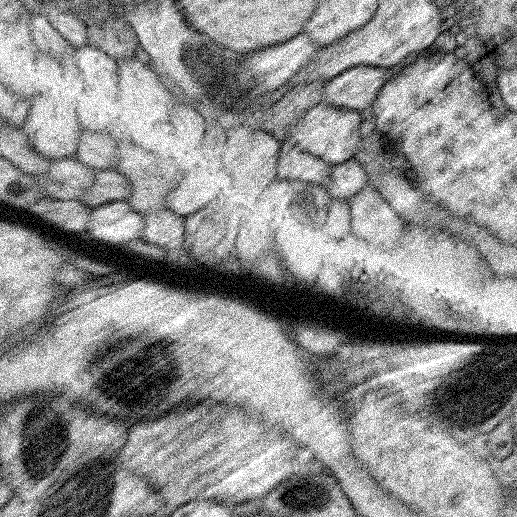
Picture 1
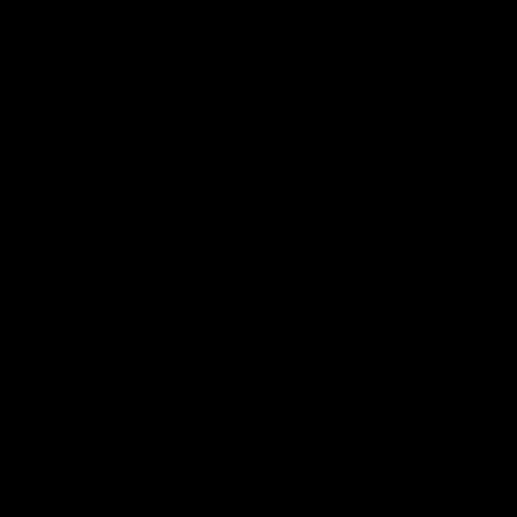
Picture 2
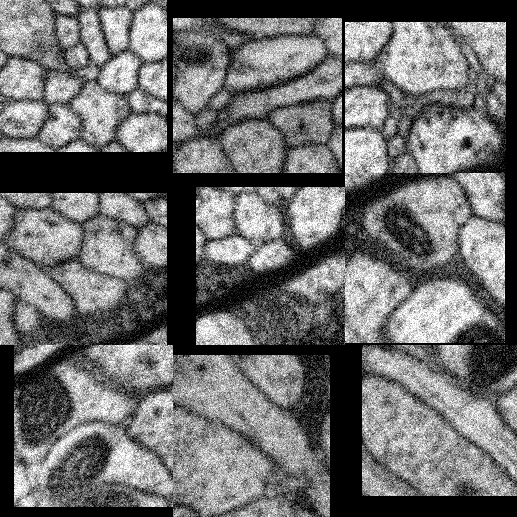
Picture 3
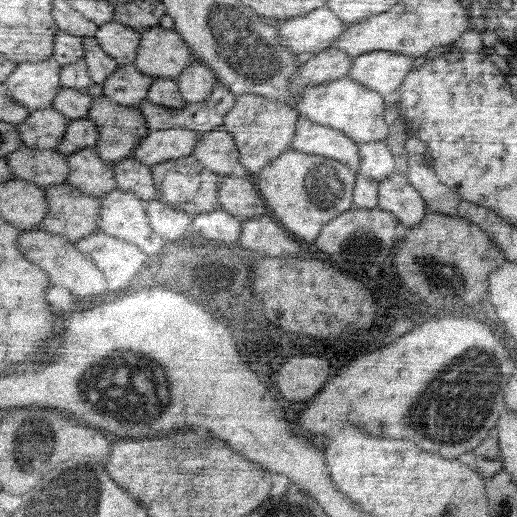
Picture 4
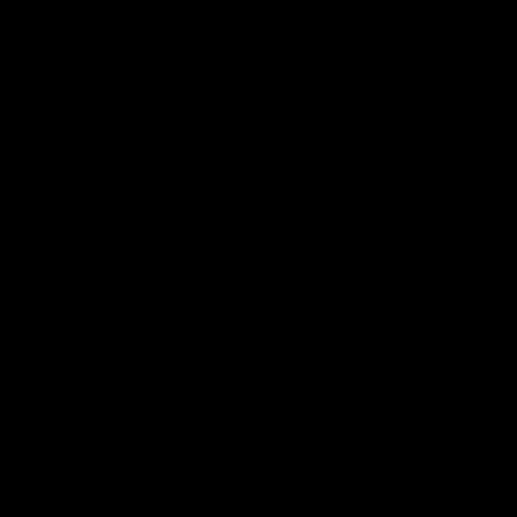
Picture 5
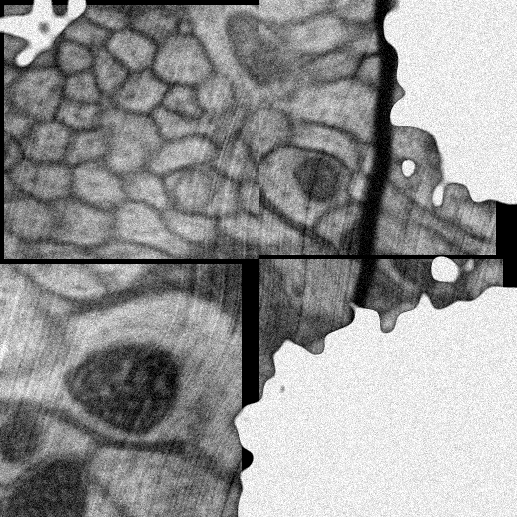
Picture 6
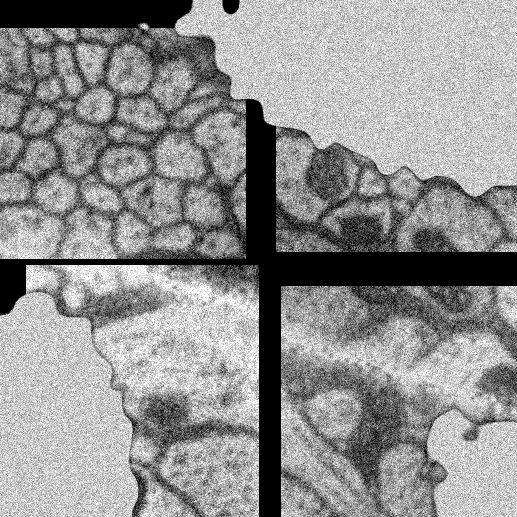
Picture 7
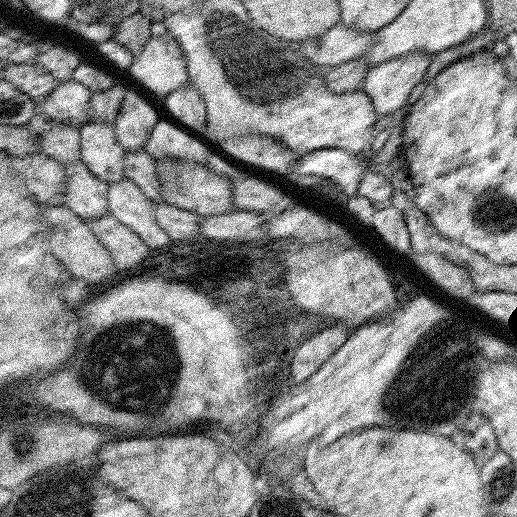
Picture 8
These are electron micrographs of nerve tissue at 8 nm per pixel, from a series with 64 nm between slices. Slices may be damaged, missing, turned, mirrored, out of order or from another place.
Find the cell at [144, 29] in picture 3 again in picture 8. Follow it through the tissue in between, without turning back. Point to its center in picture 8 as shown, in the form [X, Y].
[161, 66]

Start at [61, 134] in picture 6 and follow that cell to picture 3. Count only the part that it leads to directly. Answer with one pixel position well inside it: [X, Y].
[22, 119]

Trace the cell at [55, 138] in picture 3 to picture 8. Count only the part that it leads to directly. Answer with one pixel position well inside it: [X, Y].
[105, 108]

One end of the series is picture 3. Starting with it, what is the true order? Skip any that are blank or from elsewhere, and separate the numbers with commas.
3, 7, 1, 4, 6, 8

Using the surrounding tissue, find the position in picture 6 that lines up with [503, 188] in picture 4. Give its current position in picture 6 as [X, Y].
[462, 201]

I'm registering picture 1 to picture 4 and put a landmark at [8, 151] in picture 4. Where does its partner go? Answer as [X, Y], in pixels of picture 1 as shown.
[32, 204]

